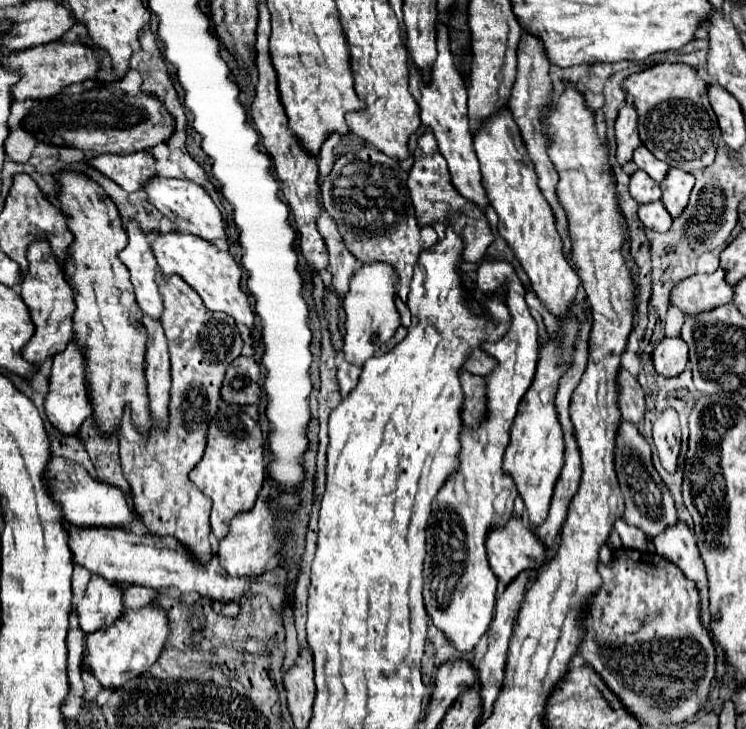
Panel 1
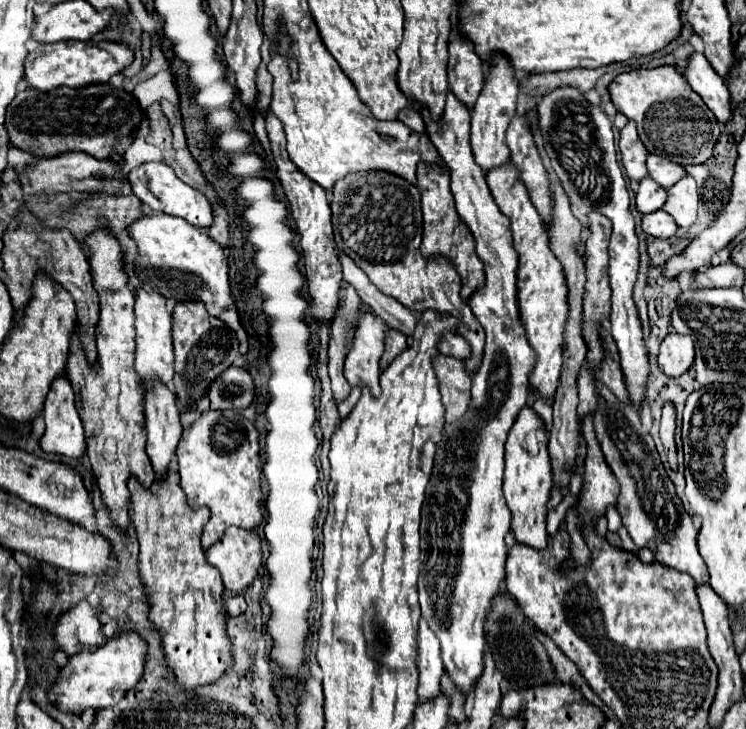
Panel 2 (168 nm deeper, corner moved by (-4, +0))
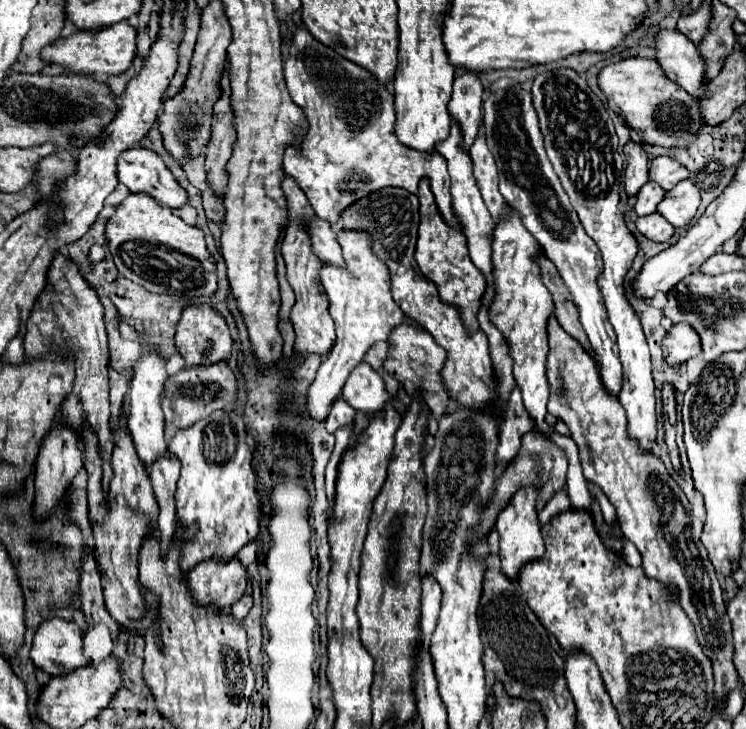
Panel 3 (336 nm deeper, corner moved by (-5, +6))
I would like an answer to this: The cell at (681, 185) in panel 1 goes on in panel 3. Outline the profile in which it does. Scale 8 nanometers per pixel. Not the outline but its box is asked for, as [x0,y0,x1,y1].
[658,180,700,228]

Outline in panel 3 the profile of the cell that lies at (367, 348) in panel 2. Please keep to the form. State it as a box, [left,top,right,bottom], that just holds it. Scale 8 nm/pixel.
[342,362,390,412]

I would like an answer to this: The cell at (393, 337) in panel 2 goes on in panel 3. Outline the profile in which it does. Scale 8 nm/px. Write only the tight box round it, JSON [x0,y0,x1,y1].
[364,342,390,370]

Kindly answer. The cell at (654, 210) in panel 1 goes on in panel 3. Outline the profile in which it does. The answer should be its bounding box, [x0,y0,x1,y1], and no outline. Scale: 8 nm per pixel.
[634,212,674,242]

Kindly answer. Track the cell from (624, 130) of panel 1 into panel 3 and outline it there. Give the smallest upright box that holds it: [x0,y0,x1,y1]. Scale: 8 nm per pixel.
[624,140,648,196]

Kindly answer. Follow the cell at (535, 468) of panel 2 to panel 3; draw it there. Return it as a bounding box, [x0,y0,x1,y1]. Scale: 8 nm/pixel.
[496,488,544,578]

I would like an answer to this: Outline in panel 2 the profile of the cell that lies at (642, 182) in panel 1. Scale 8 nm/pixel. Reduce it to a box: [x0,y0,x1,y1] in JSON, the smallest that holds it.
[635,176,667,214]

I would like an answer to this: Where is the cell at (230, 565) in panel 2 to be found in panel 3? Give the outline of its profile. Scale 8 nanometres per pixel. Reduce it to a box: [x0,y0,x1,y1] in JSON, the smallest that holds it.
[188,556,248,612]

